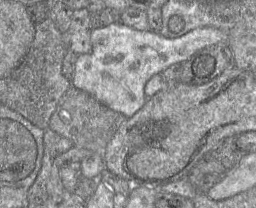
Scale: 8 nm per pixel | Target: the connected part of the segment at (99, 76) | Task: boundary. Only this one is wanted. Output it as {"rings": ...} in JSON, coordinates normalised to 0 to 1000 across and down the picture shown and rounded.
{"rings":[[[473,106],[371,135],[352,154],[355,245],[297,284],[277,409],[508,567],[570,495],[563,423],[594,365],[629,356],[676,308],[730,293],[797,231],[891,207],[891,183],[895,149],[840,130],[770,135],[680,188],[590,144],[547,149]]]}

